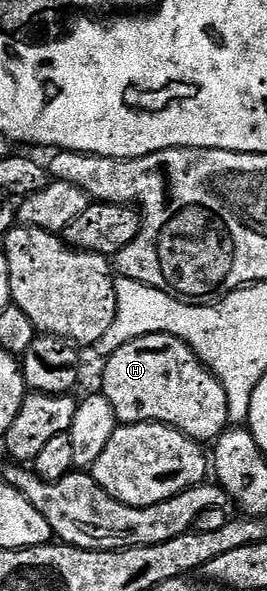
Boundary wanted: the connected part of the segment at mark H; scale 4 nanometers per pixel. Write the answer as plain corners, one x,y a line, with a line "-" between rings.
164,333
145,335
113,351
113,355
102,364
101,392
105,399
109,399
109,403
113,403
115,419
119,425
157,421
161,425
172,425
173,428
180,429
187,437
200,443
214,442
228,428
229,403
225,399
225,387
221,387
219,380
181,339

